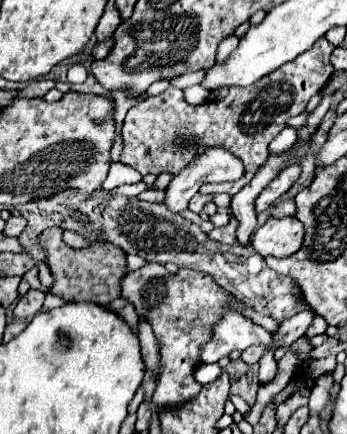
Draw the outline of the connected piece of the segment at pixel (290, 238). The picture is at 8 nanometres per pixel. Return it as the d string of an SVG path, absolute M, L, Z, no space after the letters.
M270 216L264 226L256 228L250 246L262 256L290 256L302 246L304 226L294 216L290 218L274 218Z

